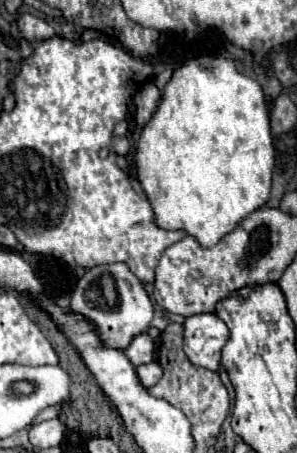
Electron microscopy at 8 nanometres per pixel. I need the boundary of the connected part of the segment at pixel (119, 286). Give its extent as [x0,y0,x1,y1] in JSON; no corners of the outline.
[71,264,153,348]

